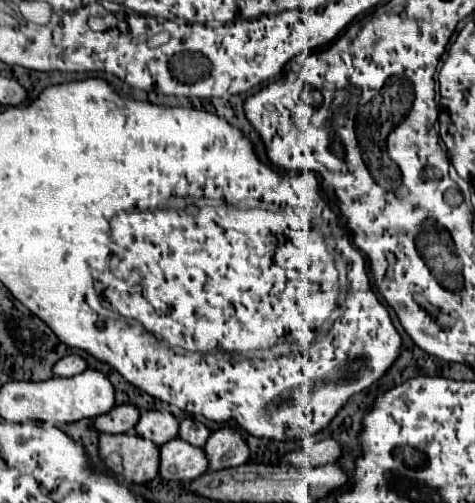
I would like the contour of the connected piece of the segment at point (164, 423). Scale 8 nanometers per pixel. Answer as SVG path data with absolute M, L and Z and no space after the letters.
M145 411L135 425L135 433L143 439L153 441L157 447L175 439L179 431L179 421L169 411Z

